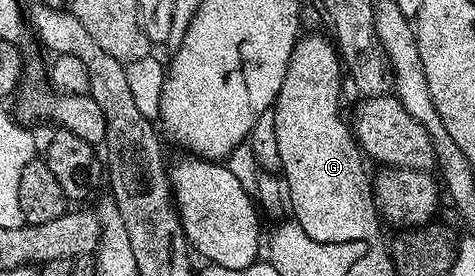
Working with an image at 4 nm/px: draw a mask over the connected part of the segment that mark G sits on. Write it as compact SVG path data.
M309 35L298 38L297 44L293 46L293 52L287 65L287 73L283 77L283 85L277 94L277 101L273 104L271 110L275 119L276 144L279 145L279 161L281 162L280 174L283 176L284 190L289 193L291 199L292 218L311 237L320 243L363 243L368 244L378 237L377 230L383 227L382 220L379 218L377 204L373 198L373 184L371 175L365 172L366 160L363 158L363 152L357 145L356 138L351 130L350 124L341 120L341 79L343 83L343 64L340 55L337 54L337 48L328 38L321 35Z

